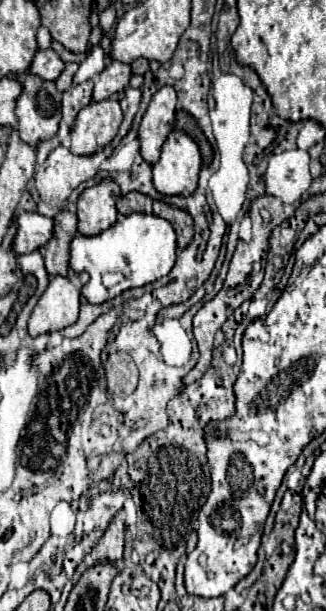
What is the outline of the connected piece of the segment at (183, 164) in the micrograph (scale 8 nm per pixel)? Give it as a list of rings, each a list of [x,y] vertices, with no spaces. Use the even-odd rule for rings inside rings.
[[[172,130],[162,146],[160,152],[160,160],[152,166],[154,168],[154,186],[160,194],[192,194],[198,186],[198,172],[202,168],[202,160],[200,160],[200,150],[196,146],[196,142],[184,134],[182,130]]]

